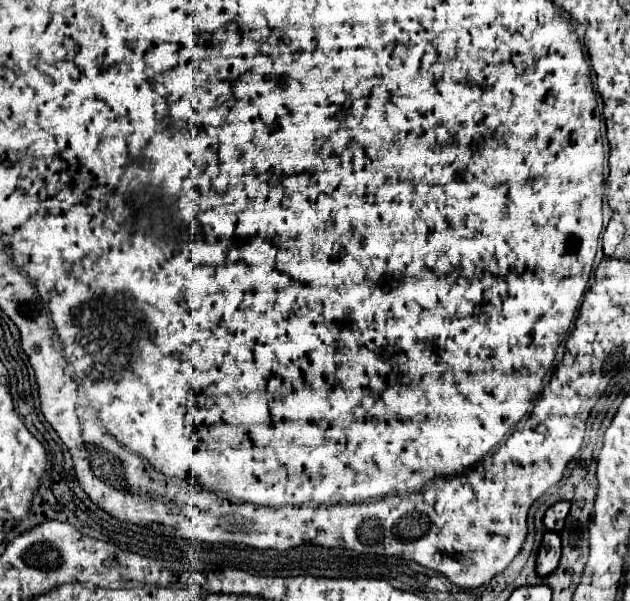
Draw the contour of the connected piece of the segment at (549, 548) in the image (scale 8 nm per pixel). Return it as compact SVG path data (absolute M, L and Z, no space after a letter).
M545 532L543 542L539 546L537 554L537 574L539 576L549 576L559 562L561 556L561 538L555 532Z

